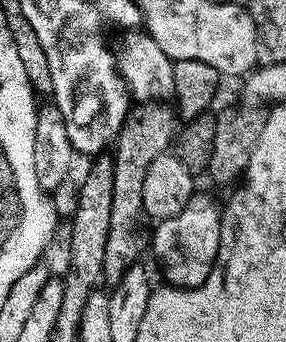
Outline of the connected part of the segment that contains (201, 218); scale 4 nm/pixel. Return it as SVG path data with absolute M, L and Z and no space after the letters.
M202 192L196 193L177 212L177 216L162 219L154 227L149 238L150 253L155 253L155 258L159 261L159 266L163 269L163 274L168 283L179 287L184 292L189 292L198 286L207 285L209 272L215 269L215 256L221 240L221 210L211 198L206 198Z

